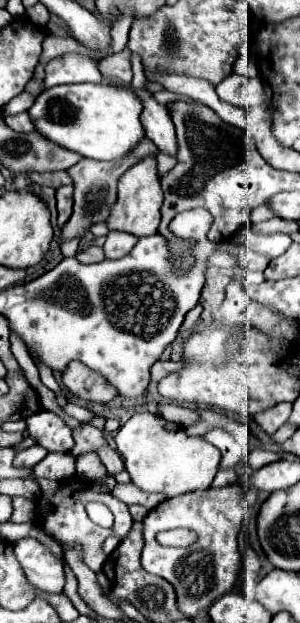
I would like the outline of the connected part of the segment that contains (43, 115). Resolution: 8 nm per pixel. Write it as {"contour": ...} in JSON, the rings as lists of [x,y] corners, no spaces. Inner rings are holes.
{"contour":[[[76,83],[44,89],[28,109],[28,115],[42,137],[50,137],[54,145],[62,145],[64,149],[98,161],[120,159],[134,149],[144,137],[140,113],[142,103],[134,93],[106,83]]]}

